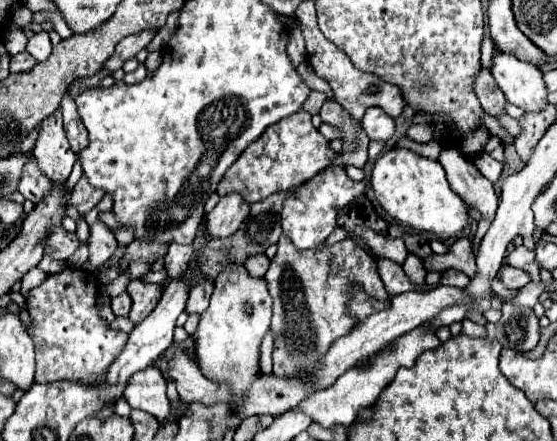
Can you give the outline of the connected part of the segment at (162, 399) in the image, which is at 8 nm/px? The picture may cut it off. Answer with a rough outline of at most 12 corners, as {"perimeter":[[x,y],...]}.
{"perimeter":[[155,365],[129,379],[123,397],[163,421],[167,381]]}

